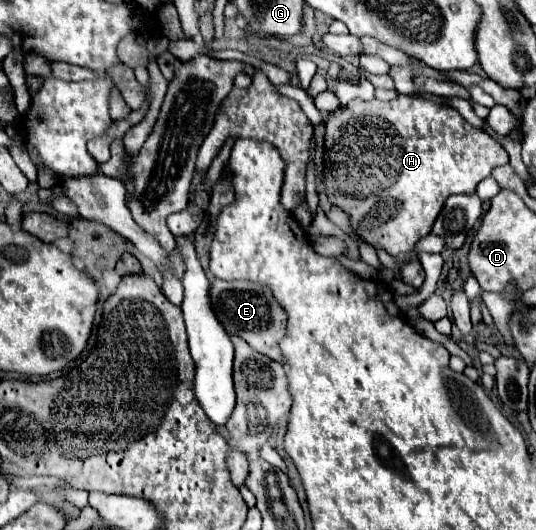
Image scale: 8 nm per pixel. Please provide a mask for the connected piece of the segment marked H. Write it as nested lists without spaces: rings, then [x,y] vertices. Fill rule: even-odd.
[[[399,94],[397,98],[393,100],[351,100],[349,104],[345,106],[339,106],[335,112],[329,114],[329,118],[323,122],[325,124],[325,136],[323,136],[323,182],[325,182],[325,194],[329,198],[329,202],[337,208],[341,208],[347,216],[349,216],[349,226],[351,226],[351,232],[355,232],[363,242],[371,244],[373,248],[383,248],[387,254],[391,256],[397,256],[397,258],[403,258],[405,254],[409,254],[415,244],[427,236],[433,228],[433,222],[437,218],[437,214],[441,212],[445,200],[451,196],[451,194],[471,194],[475,192],[477,184],[487,178],[497,166],[503,166],[509,162],[509,154],[505,152],[505,148],[501,144],[497,144],[495,140],[491,140],[491,136],[487,136],[483,130],[471,126],[455,108],[447,108],[447,106],[441,106],[433,100],[427,100],[427,98],[413,98],[413,96],[407,96],[407,94]]]

